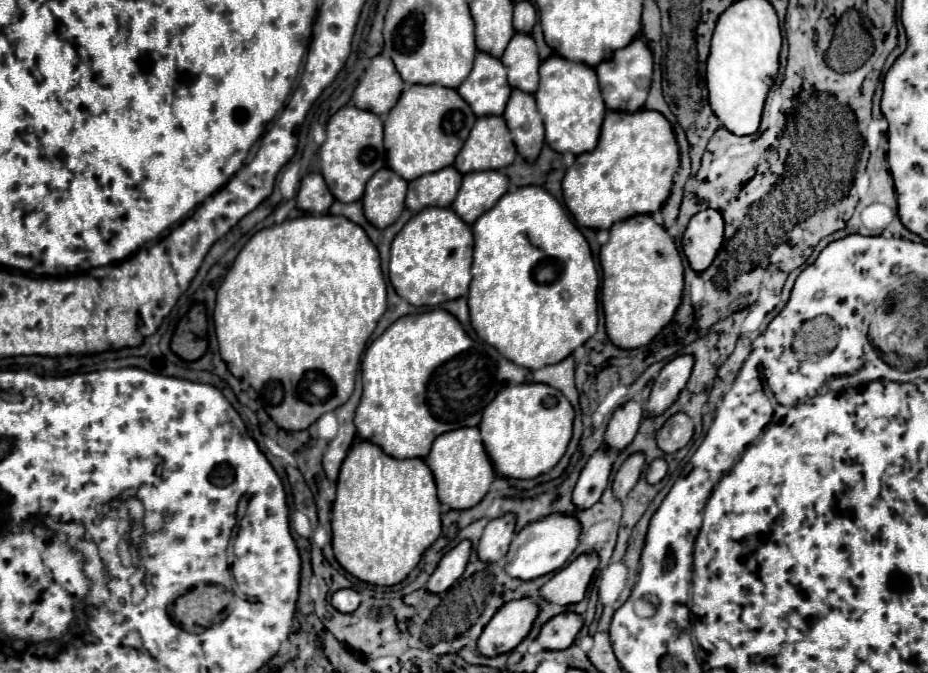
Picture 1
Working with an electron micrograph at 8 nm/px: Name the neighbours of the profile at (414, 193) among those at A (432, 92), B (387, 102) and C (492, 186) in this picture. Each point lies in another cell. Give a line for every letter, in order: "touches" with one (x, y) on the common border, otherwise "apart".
A: touches (430, 172)
B: apart
C: touches (457, 191)

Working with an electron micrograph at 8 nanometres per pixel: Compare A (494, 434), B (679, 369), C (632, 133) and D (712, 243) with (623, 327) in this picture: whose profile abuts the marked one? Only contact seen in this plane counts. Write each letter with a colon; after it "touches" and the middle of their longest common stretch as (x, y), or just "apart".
A: apart
B: apart
C: touches (629, 218)
D: touches (680, 253)

